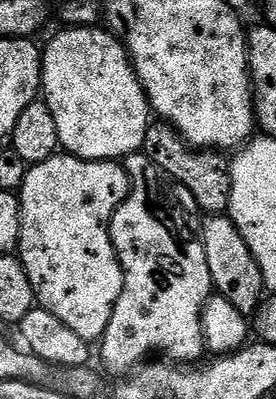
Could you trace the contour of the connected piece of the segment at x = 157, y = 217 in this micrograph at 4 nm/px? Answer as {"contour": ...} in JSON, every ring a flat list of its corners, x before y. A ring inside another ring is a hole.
{"contour":[[143,153,129,155,123,160,122,166,128,173,130,190,124,198,124,204,114,213,110,230,112,244,124,274,124,284,122,293,114,305,110,325,106,325,104,338,98,343,99,358,100,355,104,358,105,365,116,374,116,377,141,366,149,358,148,351,165,351,169,355,167,356,169,360,179,361,184,365,192,365,203,360,206,348,202,313,206,301,214,294,203,241,198,234,198,219,196,221,198,208,190,189,179,185,171,187,160,168,154,166],[172,195,180,202,180,207,174,208,173,211]]}

